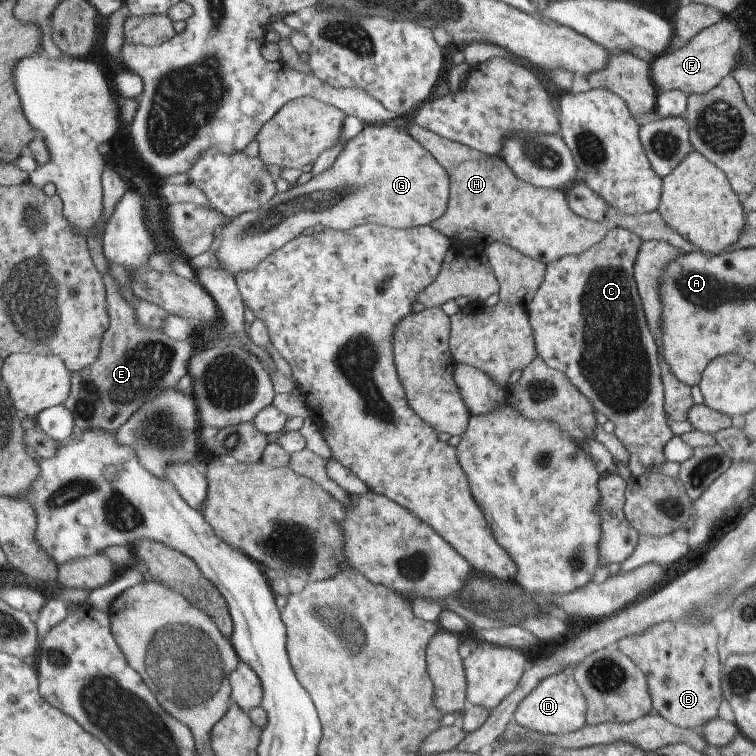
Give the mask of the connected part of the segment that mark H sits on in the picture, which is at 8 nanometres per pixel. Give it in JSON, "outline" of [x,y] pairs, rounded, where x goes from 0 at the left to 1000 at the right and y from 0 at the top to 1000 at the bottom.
{"outline":[[[538,160],[541,177],[549,181],[591,224],[598,243],[591,280],[573,296],[581,307],[595,313],[624,312],[642,316],[648,323],[663,319],[697,339],[718,345],[722,351],[750,337],[770,337],[790,321],[800,317],[807,306],[796,294],[766,286],[749,263],[746,251],[728,250],[692,238],[661,205],[647,206],[615,189],[594,185],[581,176]]]}

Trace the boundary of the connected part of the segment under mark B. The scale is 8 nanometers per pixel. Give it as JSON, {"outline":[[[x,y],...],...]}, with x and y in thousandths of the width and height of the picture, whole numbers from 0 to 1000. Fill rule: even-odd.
{"outline":[[[877,821],[860,828],[853,836],[820,844],[819,860],[848,888],[862,929],[862,939],[882,955],[901,962],[926,966],[934,955],[958,943],[952,914],[954,878],[948,870],[948,833],[940,824],[917,828],[902,821]]]}

